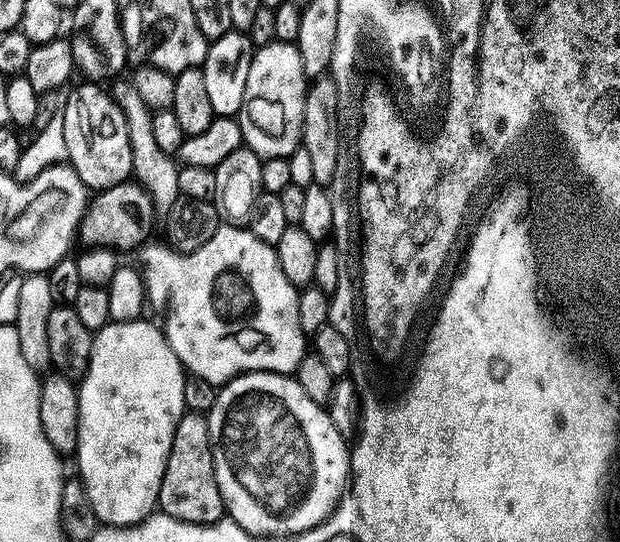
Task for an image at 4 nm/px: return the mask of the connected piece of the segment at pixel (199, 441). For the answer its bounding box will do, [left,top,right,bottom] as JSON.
[158,411,225,524]

